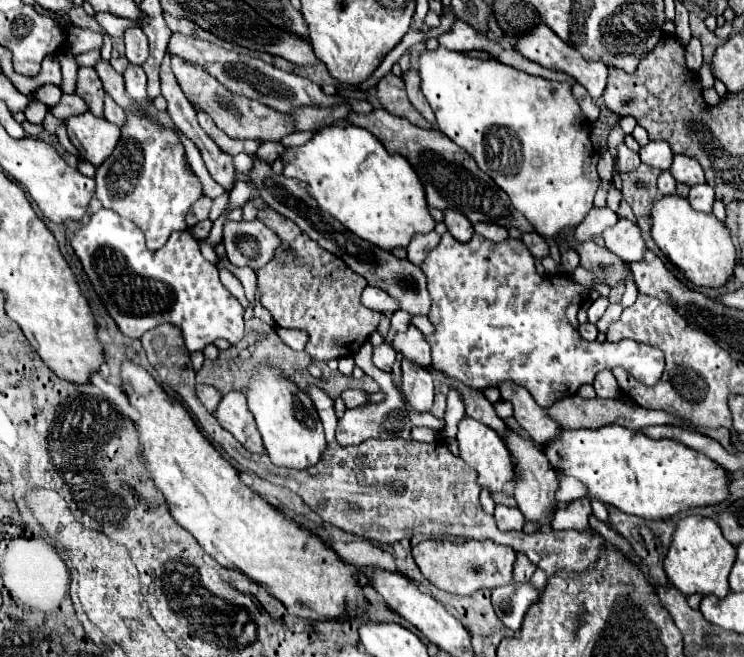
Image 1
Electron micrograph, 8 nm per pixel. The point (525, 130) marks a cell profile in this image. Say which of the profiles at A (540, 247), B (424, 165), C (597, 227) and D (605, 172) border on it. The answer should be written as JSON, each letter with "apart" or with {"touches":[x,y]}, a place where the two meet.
{"A":{"touches":[542,236]},"B":{"touches":[489,176]},"C":{"touches":[584,217]},"D":{"touches":[596,168]}}

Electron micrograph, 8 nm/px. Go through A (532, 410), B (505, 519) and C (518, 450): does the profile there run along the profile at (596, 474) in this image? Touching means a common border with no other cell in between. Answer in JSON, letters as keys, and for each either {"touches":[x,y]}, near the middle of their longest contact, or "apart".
{"A":{"touches":[552,439]},"B":"apart","C":{"touches":[548,460]}}

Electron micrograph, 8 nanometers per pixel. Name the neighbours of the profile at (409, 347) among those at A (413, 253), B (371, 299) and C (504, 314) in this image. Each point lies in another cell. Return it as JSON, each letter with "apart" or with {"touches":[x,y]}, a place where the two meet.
{"A":"apart","B":"apart","C":{"touches":[430,348]}}

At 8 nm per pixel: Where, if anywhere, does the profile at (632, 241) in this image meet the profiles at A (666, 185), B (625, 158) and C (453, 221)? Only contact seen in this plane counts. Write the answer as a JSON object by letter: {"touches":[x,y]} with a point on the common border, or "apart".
{"A":"apart","B":"apart","C":"apart"}

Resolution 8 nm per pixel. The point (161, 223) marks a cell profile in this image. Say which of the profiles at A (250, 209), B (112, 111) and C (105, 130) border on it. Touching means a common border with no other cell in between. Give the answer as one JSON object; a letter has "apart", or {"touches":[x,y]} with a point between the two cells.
{"A":"apart","B":{"touches":[125,119]},"C":{"touches":[113,149]}}

